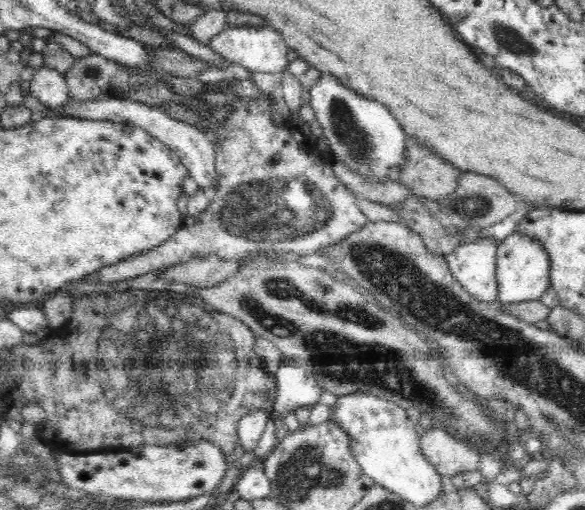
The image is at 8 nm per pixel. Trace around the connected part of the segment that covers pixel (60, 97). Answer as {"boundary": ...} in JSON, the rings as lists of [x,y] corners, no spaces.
{"boundary":[[[46,67],[35,71],[29,93],[50,108],[63,106],[70,100],[65,75]]]}

